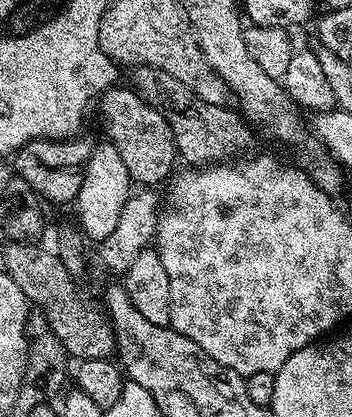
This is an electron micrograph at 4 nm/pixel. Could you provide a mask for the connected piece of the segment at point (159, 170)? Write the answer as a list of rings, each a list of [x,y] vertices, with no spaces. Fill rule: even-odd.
[[[114,86],[102,92],[101,124],[105,127],[104,139],[119,150],[123,163],[127,166],[130,181],[137,186],[164,185],[170,179],[179,157],[177,147],[171,134],[171,126],[167,126],[167,118],[159,114],[132,87]]]

